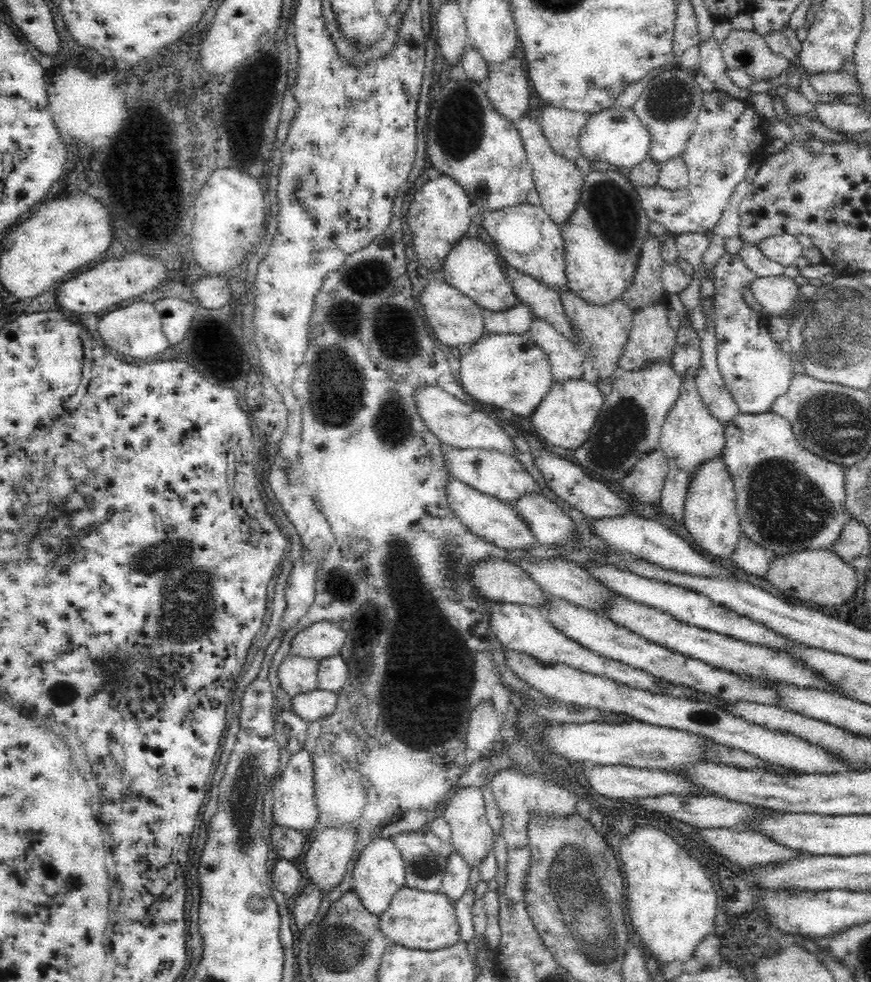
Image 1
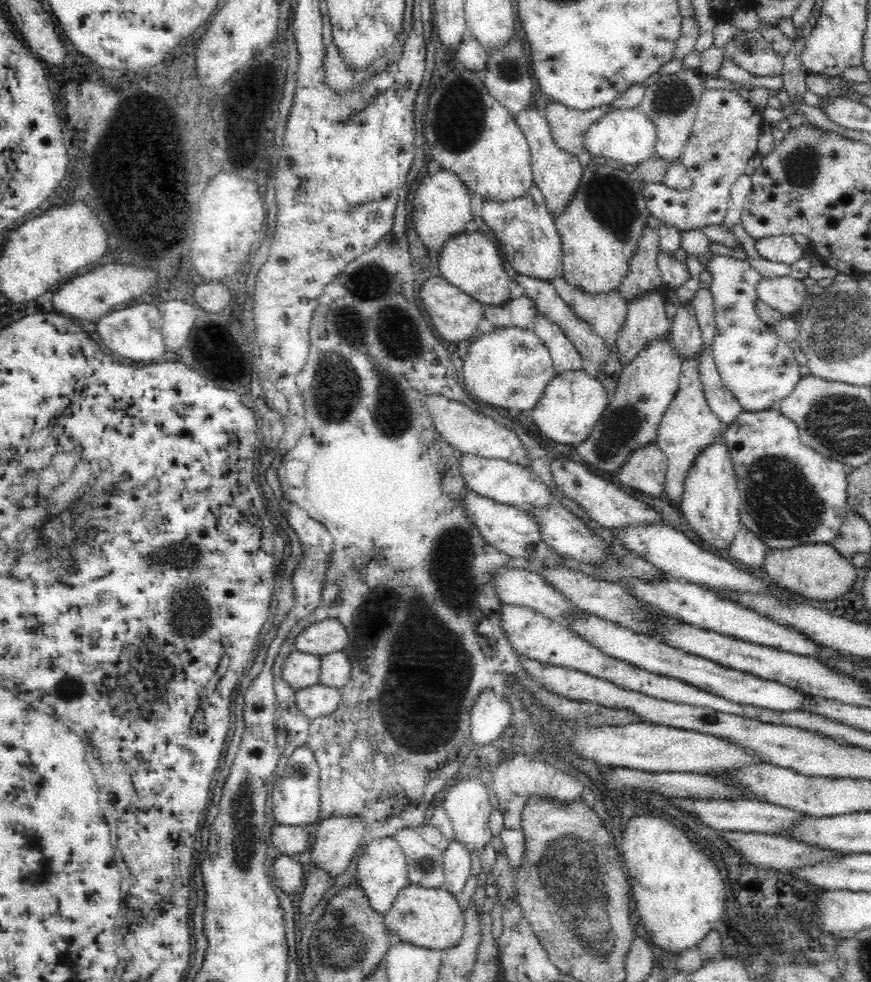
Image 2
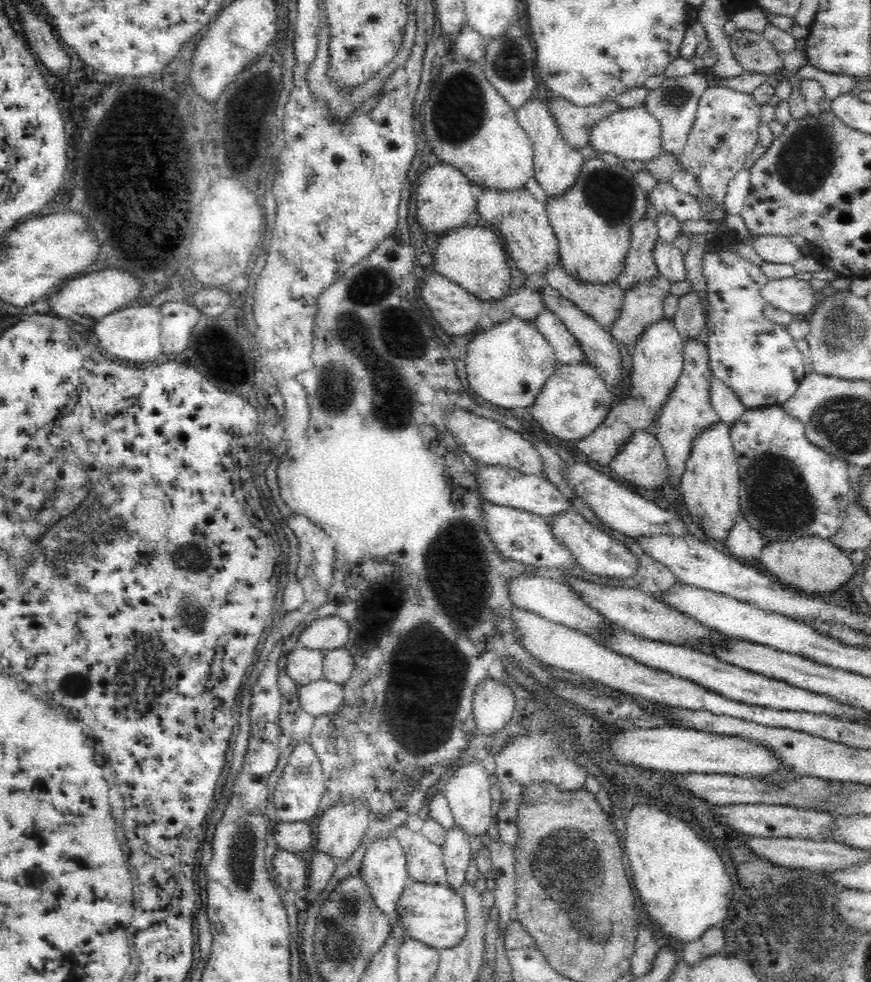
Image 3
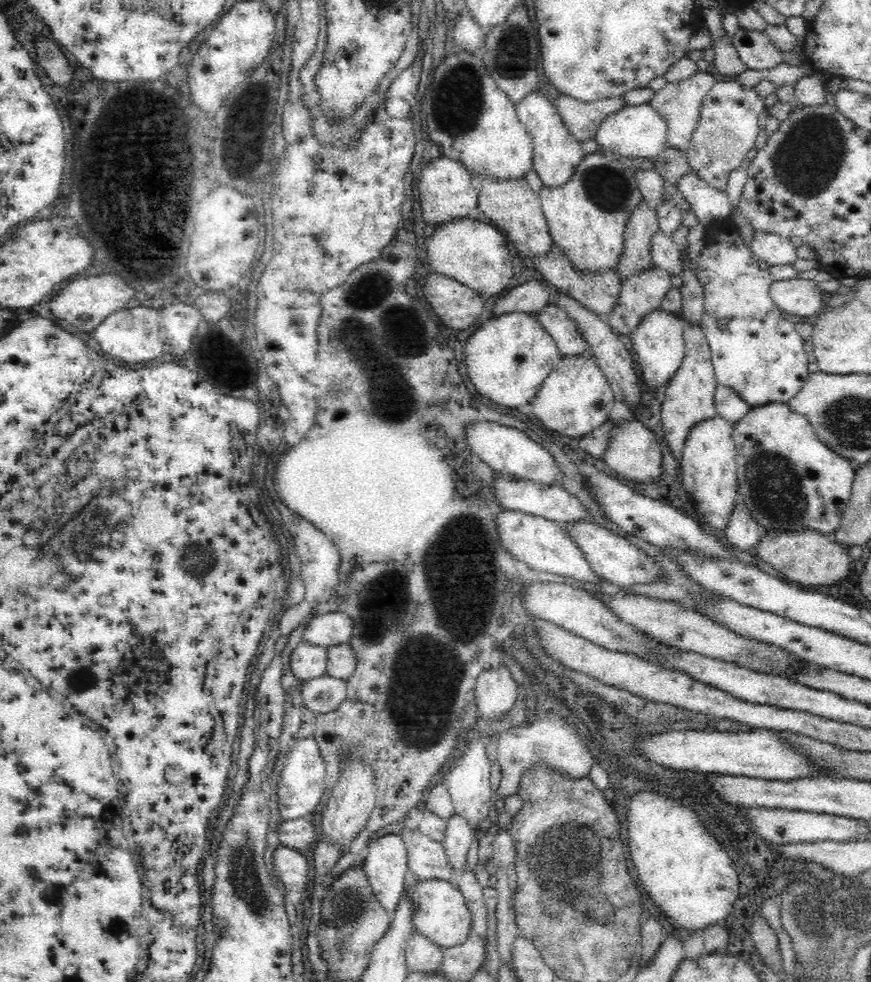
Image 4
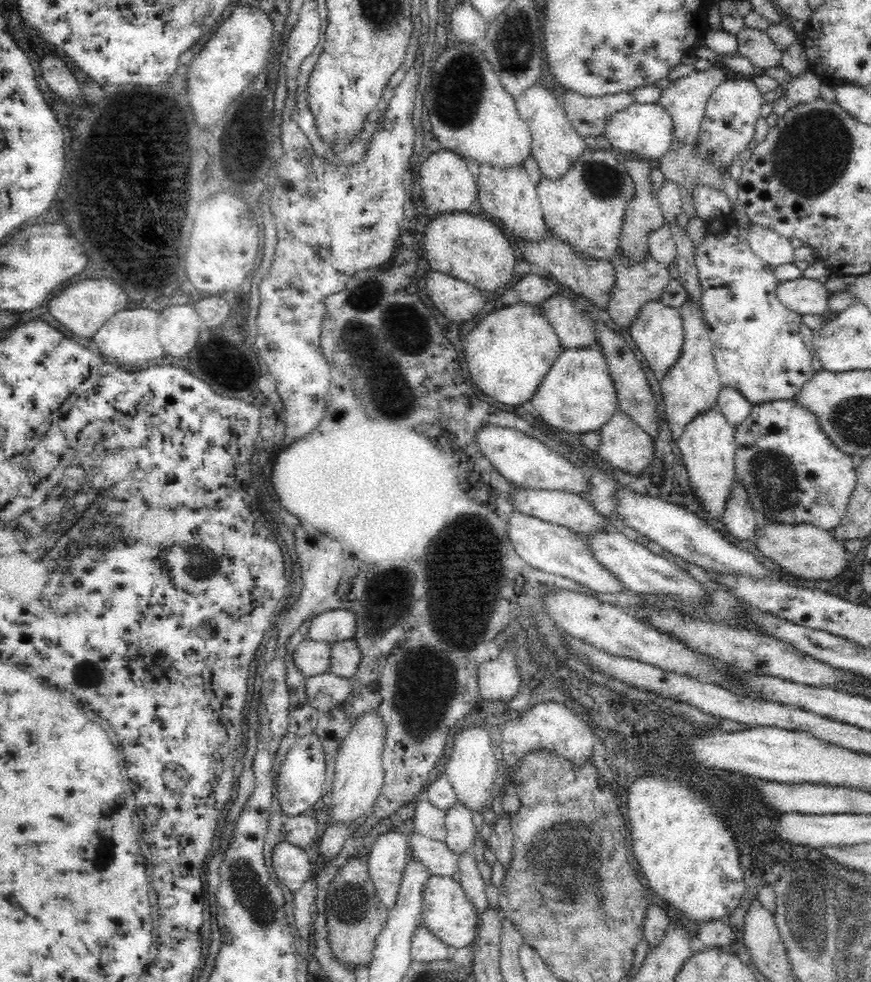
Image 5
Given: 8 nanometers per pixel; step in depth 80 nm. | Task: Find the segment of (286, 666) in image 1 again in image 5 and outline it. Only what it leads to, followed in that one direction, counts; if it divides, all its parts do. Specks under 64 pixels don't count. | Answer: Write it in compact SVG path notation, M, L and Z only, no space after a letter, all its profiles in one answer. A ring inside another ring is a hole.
M304 639L294 650L293 663L296 670L305 678L329 672L330 647L328 642Z

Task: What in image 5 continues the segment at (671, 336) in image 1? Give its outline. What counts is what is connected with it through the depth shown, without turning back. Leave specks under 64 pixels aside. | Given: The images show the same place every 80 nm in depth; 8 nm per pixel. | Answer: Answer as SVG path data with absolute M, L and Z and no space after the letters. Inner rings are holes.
M618 253L615 260L612 262L614 270L616 271L616 286L612 291L610 304L608 304L608 314L612 317L612 322L618 328L630 328L638 314L644 306L650 302L658 302L661 294L664 294L668 282L671 281L671 274L669 269L656 262L651 256L648 256L646 262L638 262L638 264L629 264L623 260L621 253Z

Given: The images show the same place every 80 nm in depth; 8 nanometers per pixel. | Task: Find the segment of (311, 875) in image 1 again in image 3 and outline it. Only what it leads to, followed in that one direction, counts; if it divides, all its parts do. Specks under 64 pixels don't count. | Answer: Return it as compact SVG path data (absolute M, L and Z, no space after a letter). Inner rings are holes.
M363 802L332 806L320 818L315 850L328 855L337 866L347 864L368 825L368 809Z

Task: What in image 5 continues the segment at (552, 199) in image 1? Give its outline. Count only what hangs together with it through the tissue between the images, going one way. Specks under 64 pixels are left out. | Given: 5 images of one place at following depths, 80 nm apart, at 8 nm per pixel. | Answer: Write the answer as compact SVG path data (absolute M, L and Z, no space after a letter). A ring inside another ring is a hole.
M537 83L525 90L522 96L515 99L519 117L531 130L532 154L540 168L542 178L557 182L564 179L578 158L588 148L582 138L569 123L563 113L562 105L551 90Z

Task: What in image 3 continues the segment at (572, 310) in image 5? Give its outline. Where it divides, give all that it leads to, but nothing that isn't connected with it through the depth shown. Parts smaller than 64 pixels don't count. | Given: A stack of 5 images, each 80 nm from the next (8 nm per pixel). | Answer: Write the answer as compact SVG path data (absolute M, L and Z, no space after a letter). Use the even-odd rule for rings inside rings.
M542 309L542 312L536 315L534 325L550 343L559 366L570 366L570 364L583 364L585 362L585 356L576 340L549 310Z

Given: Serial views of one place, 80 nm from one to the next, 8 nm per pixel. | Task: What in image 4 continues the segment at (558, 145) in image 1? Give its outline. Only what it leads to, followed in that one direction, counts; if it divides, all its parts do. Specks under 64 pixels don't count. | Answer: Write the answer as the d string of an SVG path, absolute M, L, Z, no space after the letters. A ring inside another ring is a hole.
M562 94L552 103L569 136L575 138L580 145L593 139L596 127L607 116L618 112L626 105L621 97L583 103Z

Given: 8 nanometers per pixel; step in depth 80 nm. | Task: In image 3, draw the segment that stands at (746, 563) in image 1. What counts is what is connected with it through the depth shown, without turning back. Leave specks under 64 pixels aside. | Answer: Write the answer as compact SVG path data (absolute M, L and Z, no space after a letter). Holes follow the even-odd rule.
M741 515L736 518L735 526L726 541L730 554L740 560L760 560L765 544L758 531L754 531Z

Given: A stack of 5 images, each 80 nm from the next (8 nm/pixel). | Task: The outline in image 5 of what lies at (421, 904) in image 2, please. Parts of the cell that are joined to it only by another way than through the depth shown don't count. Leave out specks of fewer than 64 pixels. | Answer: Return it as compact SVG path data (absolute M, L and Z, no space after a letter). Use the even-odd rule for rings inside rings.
M431 876L428 878L422 890L422 906L419 909L421 926L451 950L466 946L479 934L481 921L478 921L474 906L460 887L457 877Z

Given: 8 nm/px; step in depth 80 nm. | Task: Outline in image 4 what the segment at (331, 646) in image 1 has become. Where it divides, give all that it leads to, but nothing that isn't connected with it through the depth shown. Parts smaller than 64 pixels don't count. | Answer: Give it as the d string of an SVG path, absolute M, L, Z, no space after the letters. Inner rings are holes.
M332 612L324 616L315 616L302 633L301 640L310 646L340 646L349 644L352 638L352 621L347 614Z

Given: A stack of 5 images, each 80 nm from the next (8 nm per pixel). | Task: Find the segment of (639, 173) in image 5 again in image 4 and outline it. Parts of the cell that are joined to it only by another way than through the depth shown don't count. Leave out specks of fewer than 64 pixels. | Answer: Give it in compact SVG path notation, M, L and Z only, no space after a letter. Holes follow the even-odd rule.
M642 200L640 208L634 210L624 231L624 252L616 273L624 285L630 276L639 276L655 268L652 260L652 239L659 231L656 212L648 208Z

